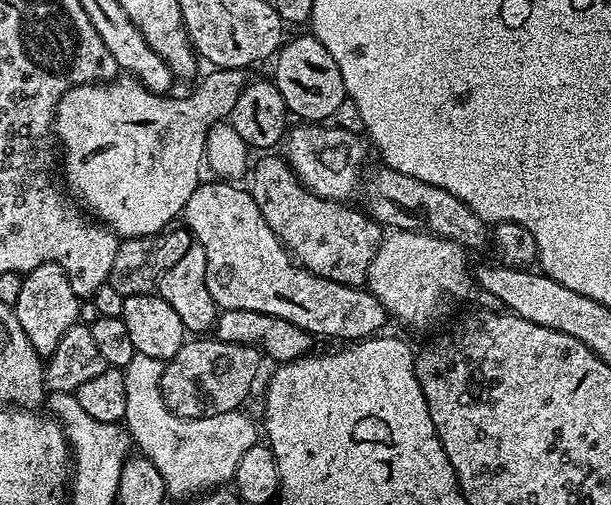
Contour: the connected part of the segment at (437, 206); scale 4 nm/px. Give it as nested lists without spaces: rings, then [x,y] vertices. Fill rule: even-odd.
[[[379,167],[370,178],[368,177],[365,178],[360,189],[360,197],[362,193],[363,201],[361,204],[365,212],[379,225],[394,231],[417,230],[434,237],[442,237],[445,240],[454,241],[466,251],[482,249],[485,245],[487,248],[487,222],[482,221],[472,207],[456,199],[454,193],[444,191],[440,187],[432,187],[432,183],[412,179],[412,175],[404,175],[400,171],[385,167]]]

